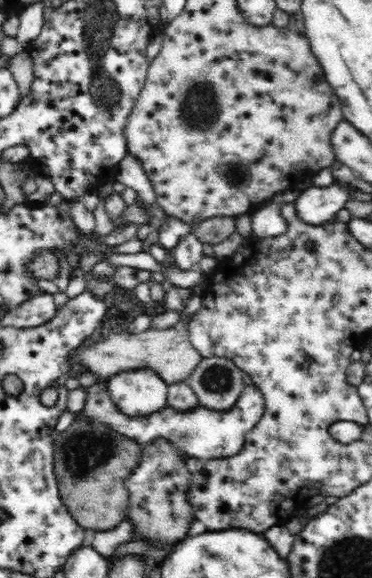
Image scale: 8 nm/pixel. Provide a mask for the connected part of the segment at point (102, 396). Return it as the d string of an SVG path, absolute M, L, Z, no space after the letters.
M107 382L97 383L89 388L89 395L87 395L85 406L81 412L86 420L102 422L102 424L110 426L114 432L118 432L126 438L132 438L142 446L157 438L166 438L180 454L189 458L207 459L207 461L237 455L243 449L246 434L264 414L263 394L253 384L246 386L233 408L229 410L207 409L199 404L196 409L179 413L171 406L165 406L163 410L151 413L146 417L127 417L125 413L121 413L121 410L117 409L109 396Z

